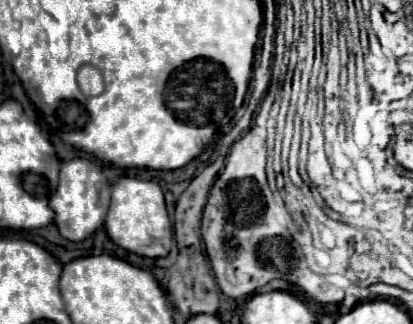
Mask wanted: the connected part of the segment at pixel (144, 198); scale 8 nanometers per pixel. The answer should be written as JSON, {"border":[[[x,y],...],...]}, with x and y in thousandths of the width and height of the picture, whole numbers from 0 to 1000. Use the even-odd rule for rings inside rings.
{"border":[[[298,543],[271,577],[271,620],[257,657],[257,719],[262,731],[305,775],[349,793],[402,793],[416,756],[416,694],[402,657],[392,583],[375,556],[344,556]]]}

